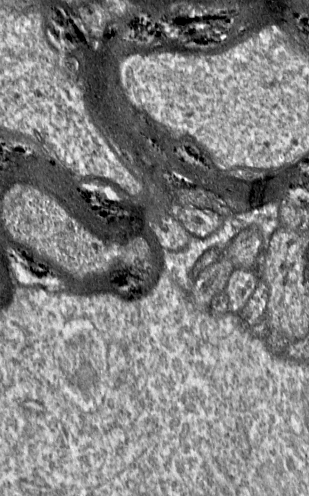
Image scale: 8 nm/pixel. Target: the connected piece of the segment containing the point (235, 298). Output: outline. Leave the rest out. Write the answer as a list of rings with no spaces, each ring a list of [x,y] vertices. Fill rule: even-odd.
[[[235,268],[229,276],[225,291],[229,299],[229,312],[239,314],[255,291],[258,277],[251,269]]]

